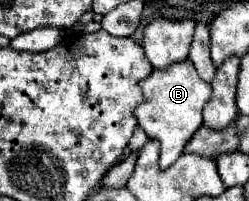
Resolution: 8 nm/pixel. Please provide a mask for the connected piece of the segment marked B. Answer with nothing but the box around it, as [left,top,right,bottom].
[135,60,211,168]

